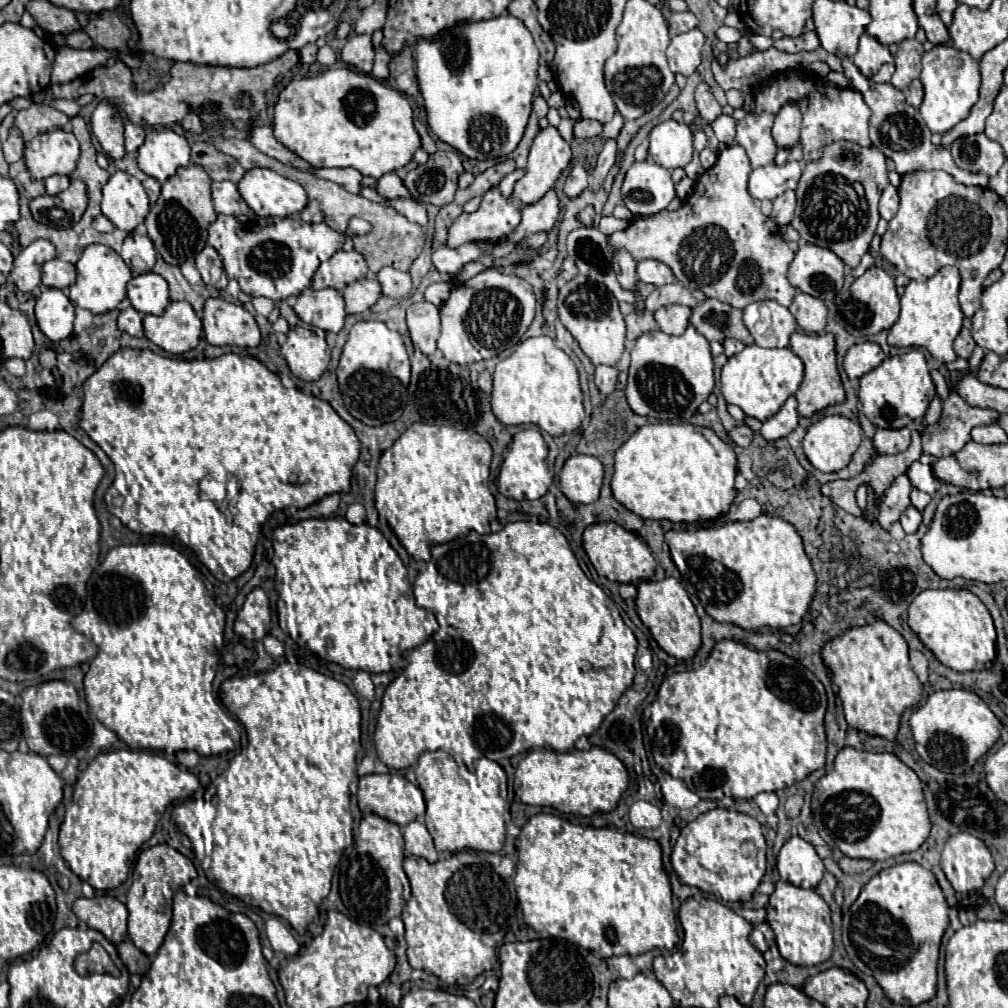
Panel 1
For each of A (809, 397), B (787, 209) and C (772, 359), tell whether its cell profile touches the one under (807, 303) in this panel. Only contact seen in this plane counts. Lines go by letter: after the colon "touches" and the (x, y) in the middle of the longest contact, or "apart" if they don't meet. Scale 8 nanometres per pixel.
A: touches (811, 333)
B: apart
C: apart

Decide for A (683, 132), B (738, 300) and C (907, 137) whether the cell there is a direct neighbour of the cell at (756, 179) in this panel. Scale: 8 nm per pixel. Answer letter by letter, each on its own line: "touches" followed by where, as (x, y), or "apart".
A: apart
B: touches (748, 189)
C: apart

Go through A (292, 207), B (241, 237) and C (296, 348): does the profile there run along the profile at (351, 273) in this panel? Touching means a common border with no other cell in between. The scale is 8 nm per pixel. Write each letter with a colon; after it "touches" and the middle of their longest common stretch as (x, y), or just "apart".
A: apart
B: touches (320, 264)
C: apart

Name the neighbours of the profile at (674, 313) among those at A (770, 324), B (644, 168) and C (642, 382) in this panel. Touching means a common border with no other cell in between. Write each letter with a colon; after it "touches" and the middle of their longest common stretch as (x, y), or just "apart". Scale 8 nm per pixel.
A: apart
B: apart
C: touches (673, 334)

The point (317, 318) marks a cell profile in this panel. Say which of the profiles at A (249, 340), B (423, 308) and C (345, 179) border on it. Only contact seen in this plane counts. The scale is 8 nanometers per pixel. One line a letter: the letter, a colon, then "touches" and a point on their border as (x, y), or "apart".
A: apart
B: apart
C: apart

